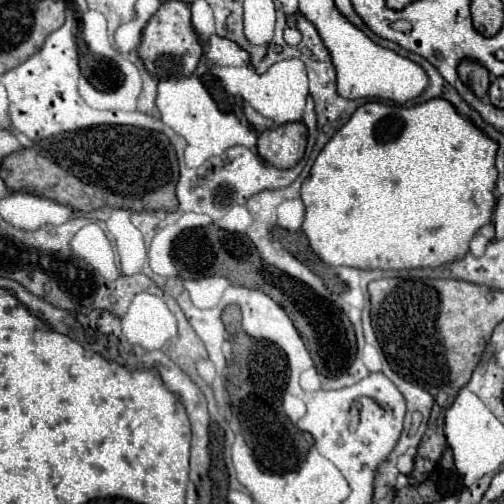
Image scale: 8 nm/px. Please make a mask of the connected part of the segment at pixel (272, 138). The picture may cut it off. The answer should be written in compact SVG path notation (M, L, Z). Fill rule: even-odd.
M286 123L266 129L258 137L258 155L278 169L294 167L306 149L306 125Z

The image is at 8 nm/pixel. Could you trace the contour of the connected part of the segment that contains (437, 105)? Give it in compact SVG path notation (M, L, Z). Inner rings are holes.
M430 99L426 103L414 107L402 107L396 103L378 103L370 101L354 111L350 121L326 143L326 147L316 157L308 179L302 183L302 201L306 205L306 217L302 223L302 231L308 237L310 249L330 267L356 267L356 269L414 269L414 267L442 267L450 261L456 261L468 253L470 239L478 233L480 227L490 223L496 197L496 177L498 171L494 167L496 159L496 141L488 139L478 127L472 125L470 119L456 113L456 109L446 103L446 99Z

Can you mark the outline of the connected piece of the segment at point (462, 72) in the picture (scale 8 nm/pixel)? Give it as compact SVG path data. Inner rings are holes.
M462 61L460 65L458 65L458 75L460 75L460 79L462 79L462 83L476 95L476 97L486 97L486 91L488 91L488 87L490 87L490 73L482 67L482 65L478 65L478 63L474 63L474 61Z

